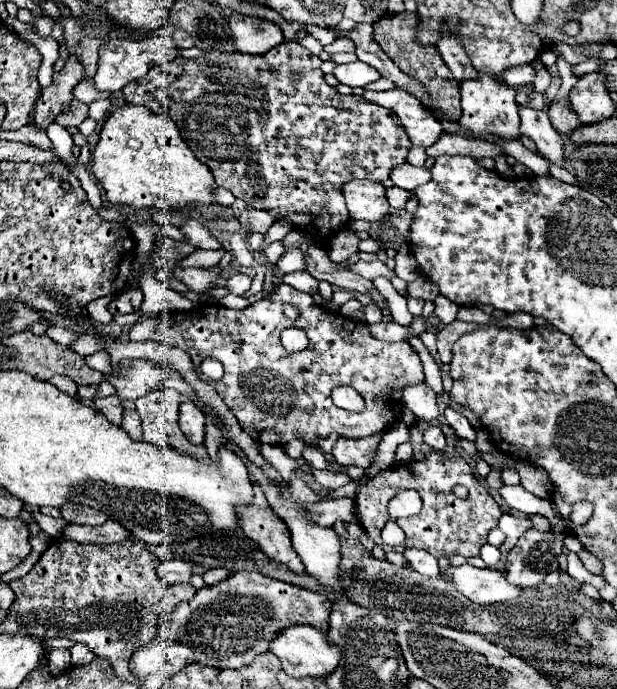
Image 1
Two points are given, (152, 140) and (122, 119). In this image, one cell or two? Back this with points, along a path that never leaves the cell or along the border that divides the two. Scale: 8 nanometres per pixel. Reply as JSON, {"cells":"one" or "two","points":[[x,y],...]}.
{"cells":"one","points":[[133,115]]}

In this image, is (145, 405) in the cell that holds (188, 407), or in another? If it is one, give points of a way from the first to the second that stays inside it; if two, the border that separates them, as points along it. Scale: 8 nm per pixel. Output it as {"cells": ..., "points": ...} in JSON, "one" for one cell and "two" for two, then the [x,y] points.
{"cells":"two","points":[[184,400],[179,407],[178,424],[180,425],[181,431],[195,445],[205,445]]}

